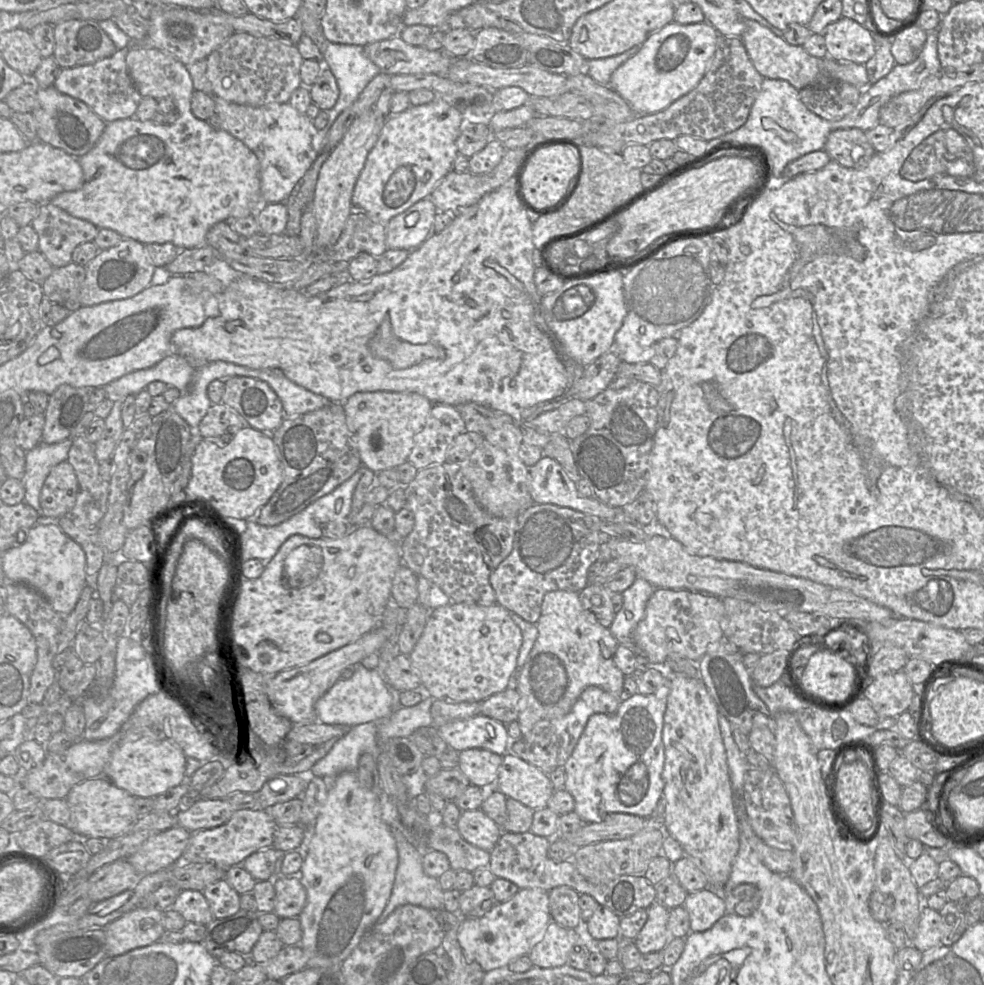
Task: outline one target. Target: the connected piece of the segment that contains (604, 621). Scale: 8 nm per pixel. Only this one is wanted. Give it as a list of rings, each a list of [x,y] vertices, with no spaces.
[[[589,584],[579,591],[579,598],[584,608],[592,612],[600,624],[609,627],[616,615],[614,594],[605,584]]]

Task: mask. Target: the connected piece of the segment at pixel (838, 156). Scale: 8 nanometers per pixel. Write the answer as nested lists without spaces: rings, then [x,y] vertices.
[[[859,128],[832,131],[824,146],[831,161],[847,168],[863,168],[876,153],[866,134]]]

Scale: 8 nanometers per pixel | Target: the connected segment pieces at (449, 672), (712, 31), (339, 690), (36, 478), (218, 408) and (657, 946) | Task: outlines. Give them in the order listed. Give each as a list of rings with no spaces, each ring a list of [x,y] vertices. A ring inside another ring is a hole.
[[[451,602],[430,611],[423,633],[409,657],[426,696],[452,702],[482,702],[510,686],[521,644],[522,632],[512,620],[512,614],[503,606],[498,603],[481,606]]]
[[[706,21],[685,25],[671,22],[652,34],[638,53],[613,72],[609,86],[628,102],[637,115],[660,112],[698,85],[714,56],[719,37],[717,30]]]
[[[358,663],[358,669],[350,678],[338,680],[315,703],[315,719],[325,724],[341,724],[354,727],[368,722],[381,722],[396,708],[396,694],[386,683],[378,669],[369,670]]]
[[[73,439],[58,443],[39,443],[26,453],[25,474],[22,483],[25,489],[24,502],[32,506],[39,514],[35,524],[57,523],[57,519],[42,515],[40,492],[50,471],[59,463],[67,460]]]
[[[224,403],[212,404],[199,425],[203,439],[219,438],[223,435],[237,433],[243,427],[249,426],[245,419],[234,409]]]
[[[655,901],[647,913],[647,921],[634,940],[642,954],[662,951],[673,940],[668,929],[670,910]]]

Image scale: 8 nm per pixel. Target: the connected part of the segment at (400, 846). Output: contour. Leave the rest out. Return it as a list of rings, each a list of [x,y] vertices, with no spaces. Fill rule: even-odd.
[[[398,823],[398,832],[395,834],[397,851],[398,851],[398,867],[396,870],[395,880],[391,892],[391,896],[376,921],[376,924],[382,923],[397,907],[402,905],[415,905],[429,910],[441,910],[444,903],[444,890],[441,888],[438,878],[427,875],[423,869],[422,857],[424,851],[413,847],[407,842],[402,834],[402,827]]]

